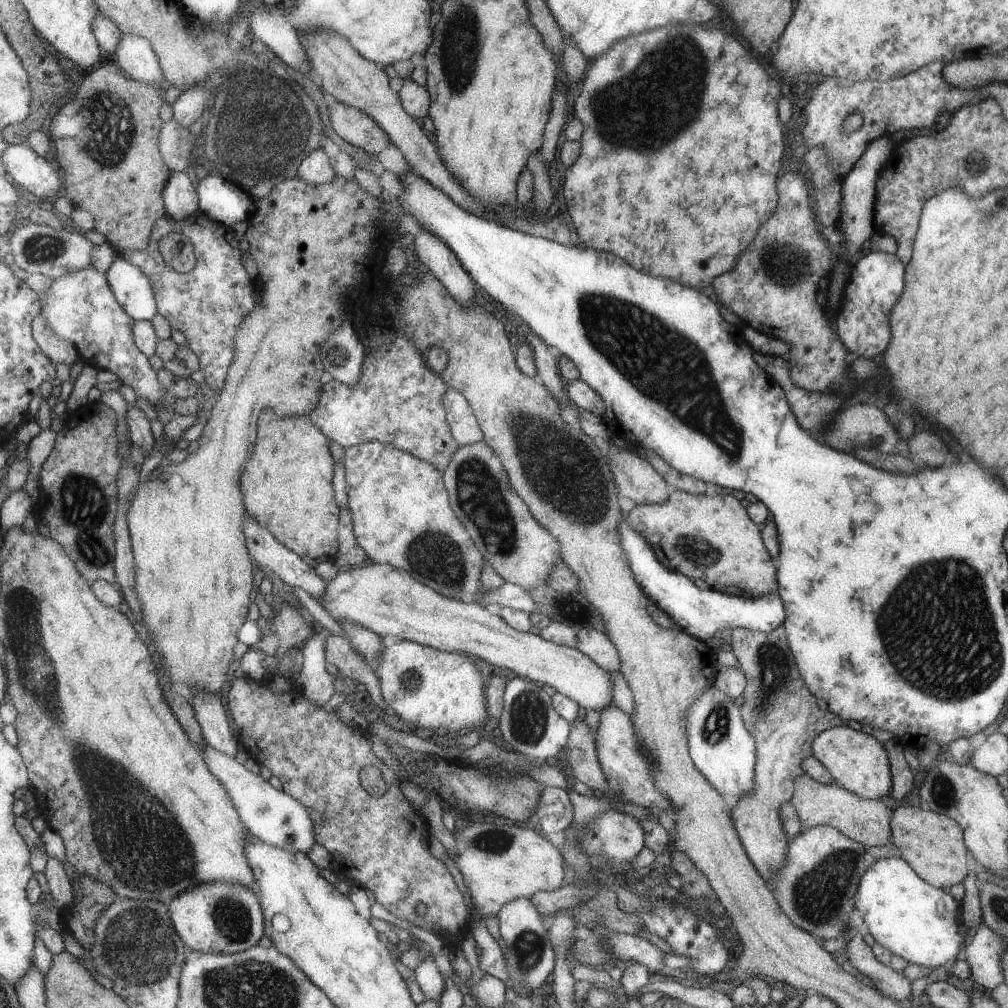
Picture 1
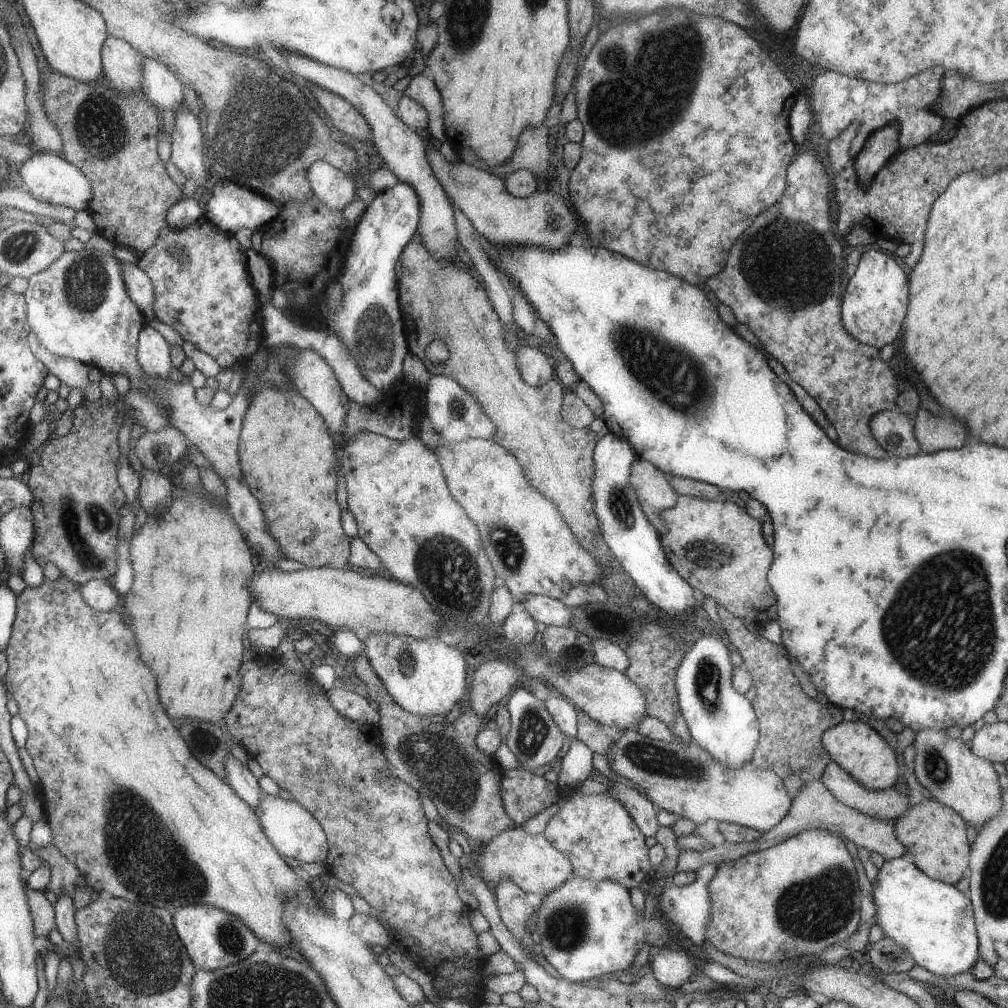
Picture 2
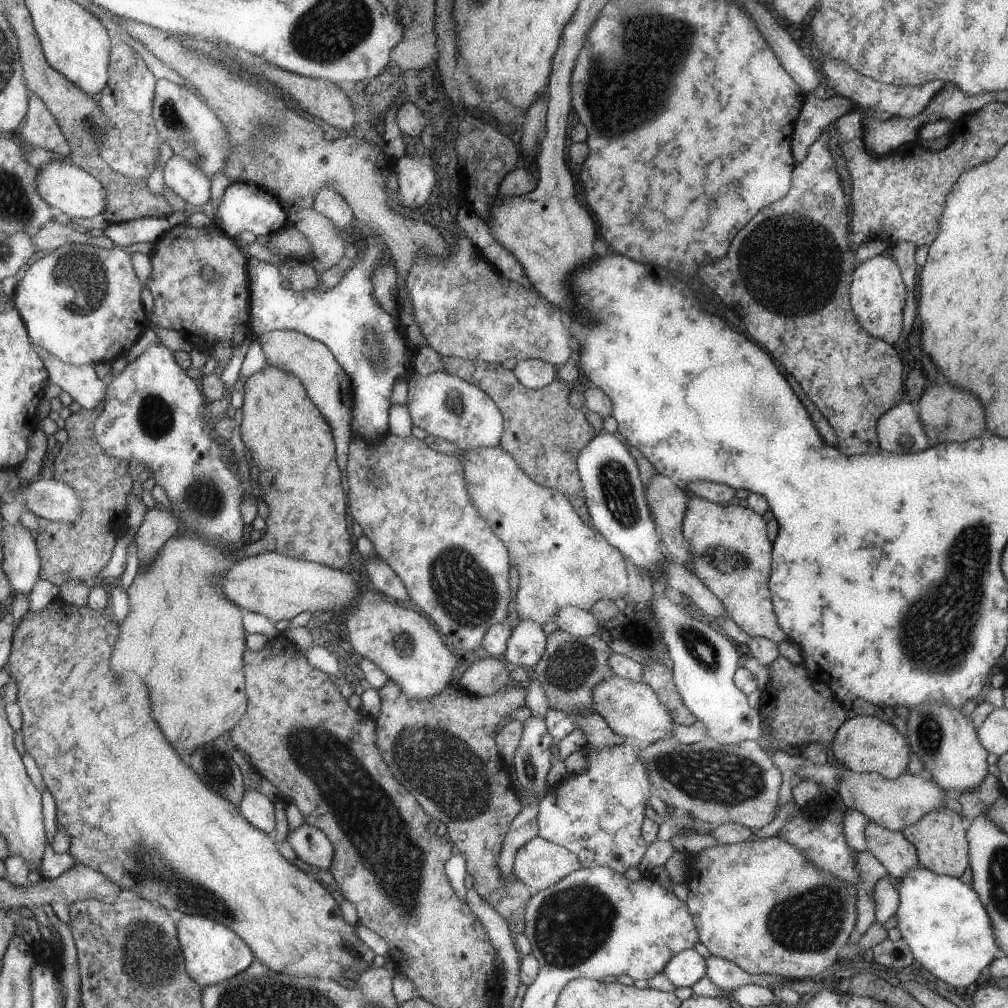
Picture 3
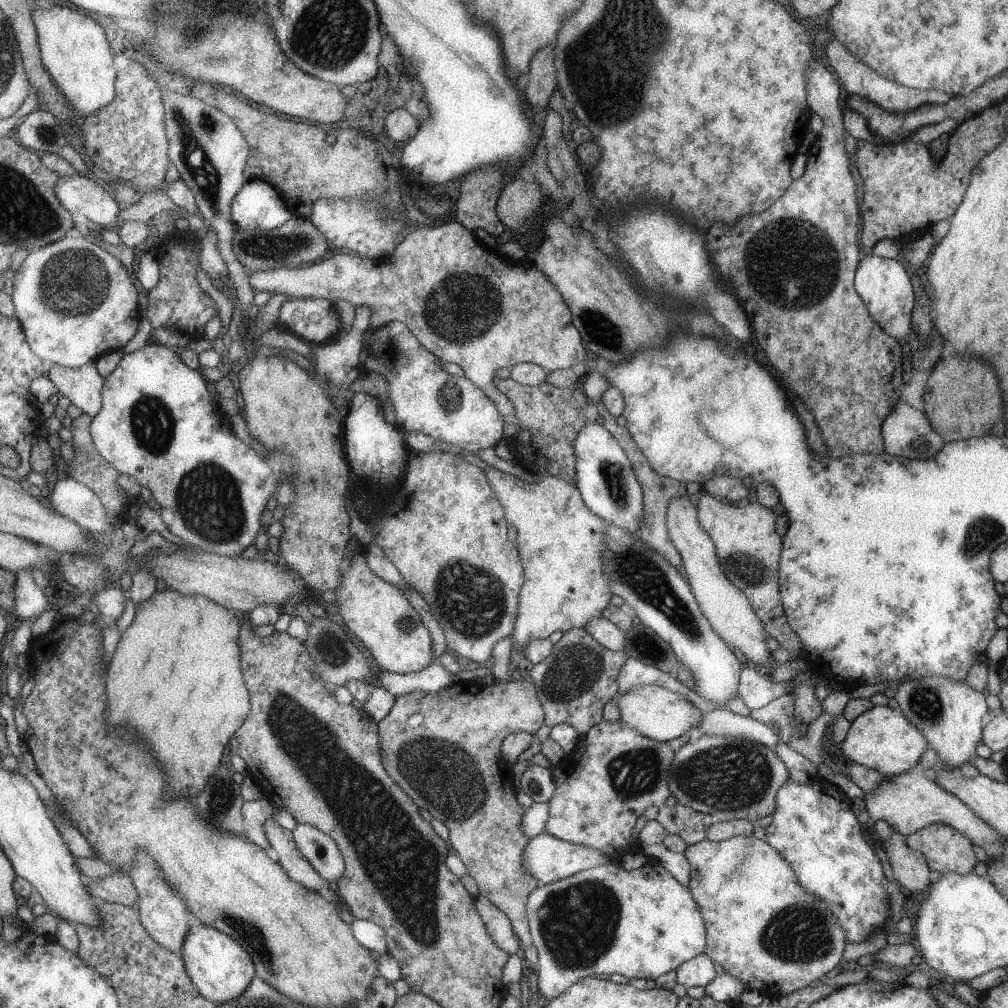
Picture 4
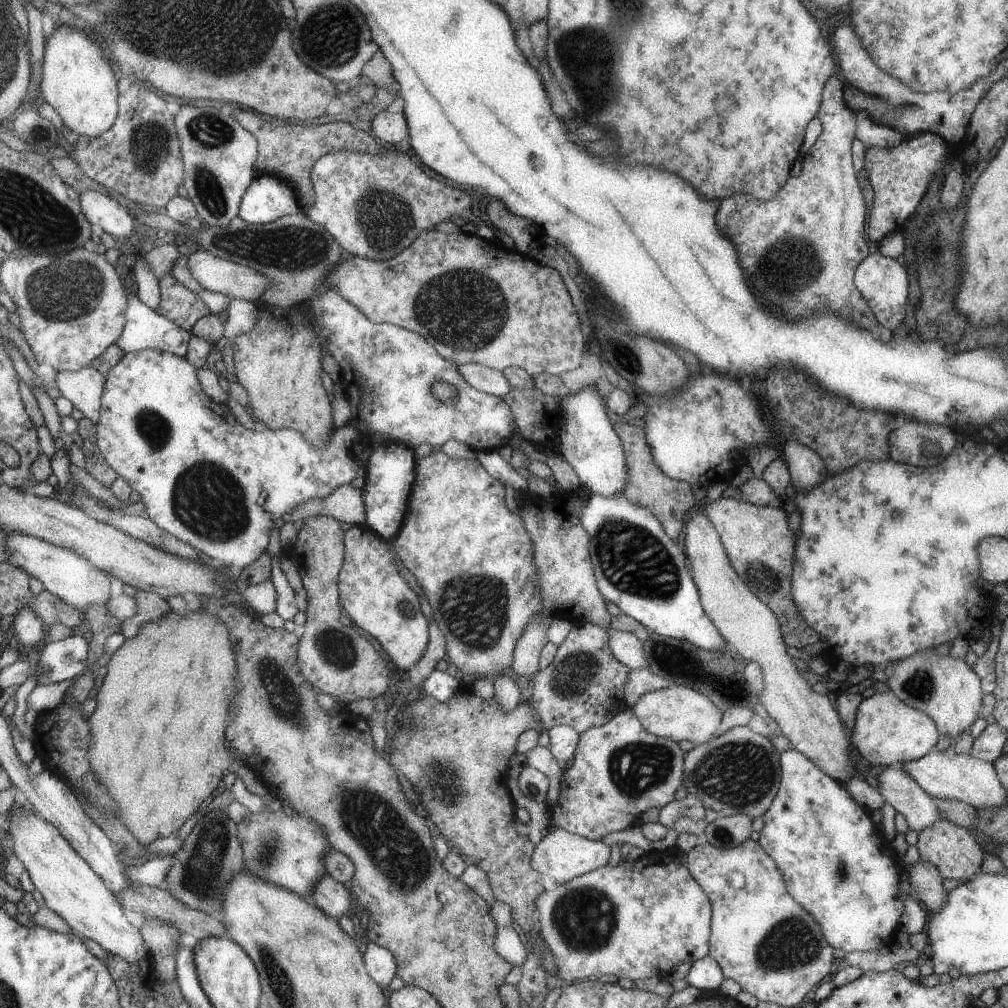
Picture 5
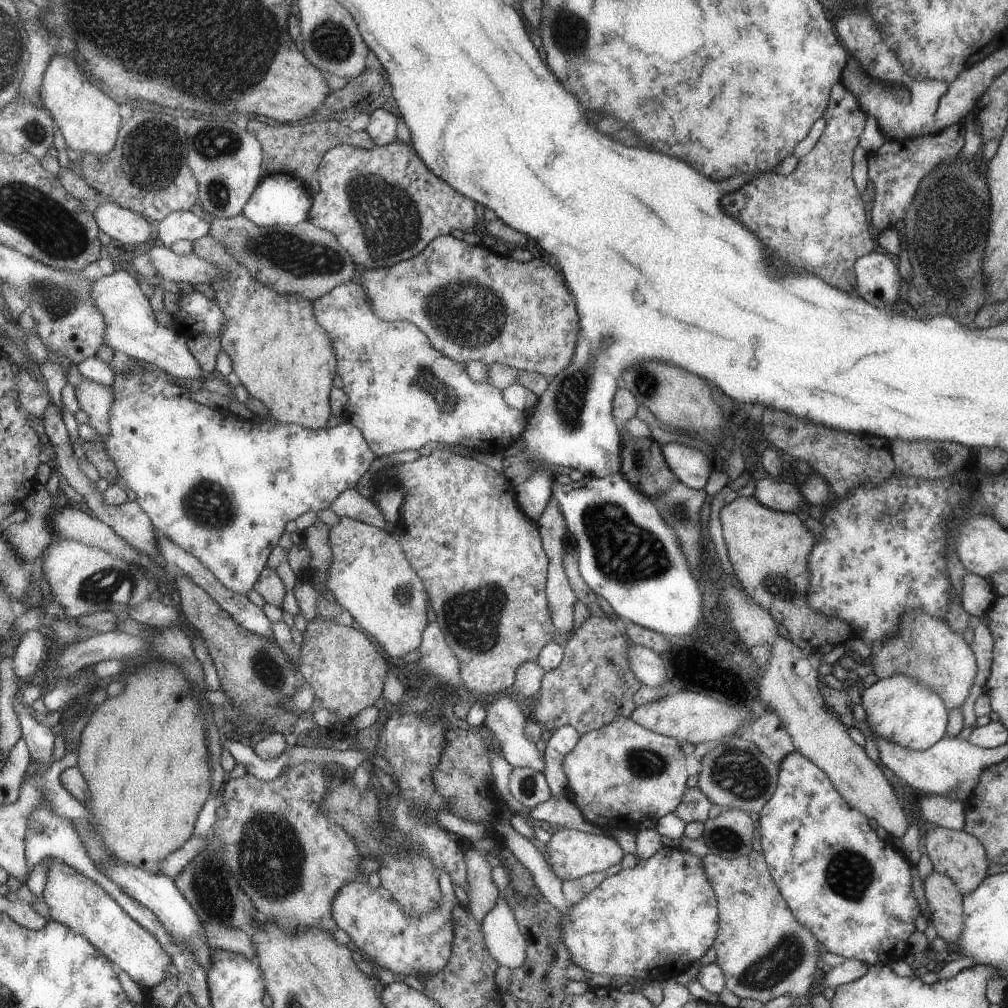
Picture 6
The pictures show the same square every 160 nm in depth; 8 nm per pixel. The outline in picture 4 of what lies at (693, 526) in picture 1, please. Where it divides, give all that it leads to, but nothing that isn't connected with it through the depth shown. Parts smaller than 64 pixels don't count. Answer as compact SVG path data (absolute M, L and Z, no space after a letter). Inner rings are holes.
M701 491L694 499L695 507L698 510L699 524L709 538L715 542L715 554L722 567L723 574L727 580L739 588L747 596L747 600L751 602L751 608L755 610L755 614L761 618L763 628L767 632L767 637L771 637L782 649L788 651L789 654L796 653L801 650L803 642L799 636L795 634L790 623L787 622L787 614L781 603L779 596L779 558L783 550L783 538L775 532L775 516L771 508L764 508L761 504L753 502L749 504L725 504L717 498L713 498L711 494Z

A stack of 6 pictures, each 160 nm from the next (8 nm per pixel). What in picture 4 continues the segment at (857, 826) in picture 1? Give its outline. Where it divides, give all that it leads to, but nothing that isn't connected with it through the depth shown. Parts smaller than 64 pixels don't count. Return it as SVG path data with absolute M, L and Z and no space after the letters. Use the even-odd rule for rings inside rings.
M896 833L879 844L890 863L893 877L902 888L914 895L927 890L931 884L930 869L919 852L908 848L904 838Z

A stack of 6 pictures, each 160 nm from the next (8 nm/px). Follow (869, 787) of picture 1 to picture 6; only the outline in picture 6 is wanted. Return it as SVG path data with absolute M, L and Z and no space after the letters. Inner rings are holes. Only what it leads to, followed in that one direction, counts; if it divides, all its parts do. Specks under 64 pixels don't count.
M893 674L877 680L875 684L863 690L860 703L871 733L889 742L895 742L903 748L925 750L946 735L948 714L946 703L937 692L929 690L927 686L921 686L919 682L905 674Z

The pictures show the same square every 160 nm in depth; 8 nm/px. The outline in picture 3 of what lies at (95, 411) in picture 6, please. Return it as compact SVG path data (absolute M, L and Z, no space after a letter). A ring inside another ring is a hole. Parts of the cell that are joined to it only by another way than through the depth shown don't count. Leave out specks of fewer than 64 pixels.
M48 350L39 354L50 372L49 381L61 386L81 408L94 409L106 398L108 382L97 376L95 365L70 365Z

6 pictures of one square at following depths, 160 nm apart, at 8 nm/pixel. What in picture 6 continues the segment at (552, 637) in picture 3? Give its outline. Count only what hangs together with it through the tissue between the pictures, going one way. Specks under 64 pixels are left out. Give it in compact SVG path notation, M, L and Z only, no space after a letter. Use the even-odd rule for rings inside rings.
M589 616L562 648L561 662L543 674L539 702L530 718L545 730L553 732L568 725L581 736L615 718L629 717L636 708L633 696L641 685L627 660L629 646L610 618Z

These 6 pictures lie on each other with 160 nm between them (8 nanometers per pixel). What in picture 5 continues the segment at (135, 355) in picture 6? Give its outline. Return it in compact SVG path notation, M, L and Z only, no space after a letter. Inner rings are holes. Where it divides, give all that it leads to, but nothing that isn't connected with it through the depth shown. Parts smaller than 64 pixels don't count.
M118 260L116 265L117 274L125 286L129 304L127 304L127 312L125 312L125 328L123 334L116 343L125 353L141 352L141 350L161 350L169 354L175 354L179 358L187 358L190 349L191 331L184 330L181 326L177 326L175 322L167 319L159 314L158 311L152 310L149 306L143 304L137 297L136 284L133 279L133 272L126 265L125 260Z

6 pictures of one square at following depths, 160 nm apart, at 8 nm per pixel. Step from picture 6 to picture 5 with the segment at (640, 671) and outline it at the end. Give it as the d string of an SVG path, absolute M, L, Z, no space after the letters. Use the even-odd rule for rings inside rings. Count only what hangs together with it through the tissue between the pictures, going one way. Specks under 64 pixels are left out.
M609 628L609 650L613 657L629 670L636 668L645 668L645 650L643 650L642 642L633 634L627 632L612 631Z

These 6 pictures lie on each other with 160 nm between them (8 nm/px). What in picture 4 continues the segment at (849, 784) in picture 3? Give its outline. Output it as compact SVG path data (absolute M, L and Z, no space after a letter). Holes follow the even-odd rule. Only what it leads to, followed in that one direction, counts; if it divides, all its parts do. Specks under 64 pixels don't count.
M918 768L885 778L879 786L865 793L864 803L867 815L873 823L883 820L893 829L893 832L903 838L932 823L946 824L970 839L975 844L975 848L983 855L986 854L989 859L1001 854L1003 842L1006 841L1006 838L995 828L979 820L979 816L971 808L967 808L961 799L957 799L953 794L927 780Z

